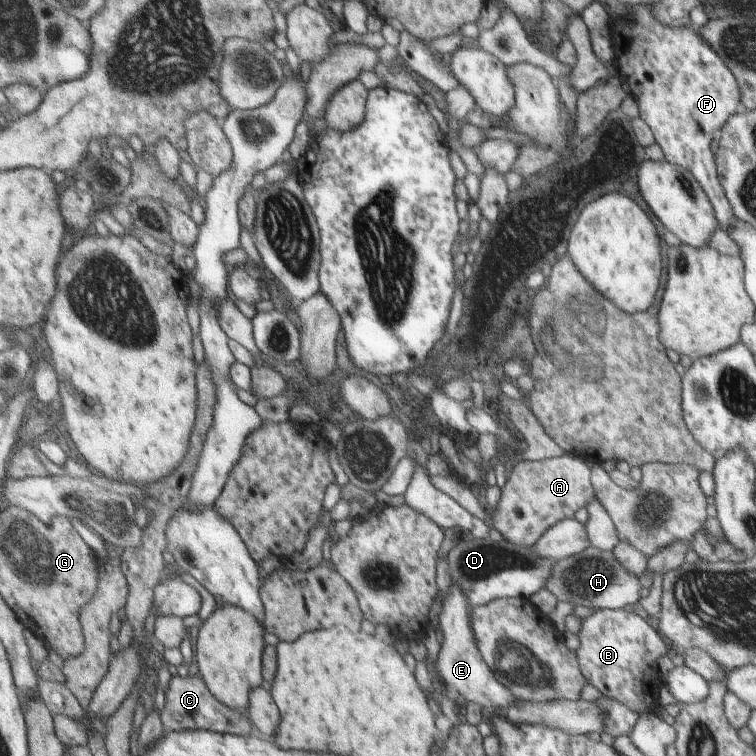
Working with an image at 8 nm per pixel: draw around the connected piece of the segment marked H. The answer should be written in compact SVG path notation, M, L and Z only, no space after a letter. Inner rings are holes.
M591 546L579 552L579 554L568 556L560 561L555 561L550 566L549 576L544 582L547 589L556 602L569 602L573 606L587 606L594 609L622 609L627 604L635 604L638 601L638 591L642 587L638 577L630 575L615 559L611 551L602 551Z

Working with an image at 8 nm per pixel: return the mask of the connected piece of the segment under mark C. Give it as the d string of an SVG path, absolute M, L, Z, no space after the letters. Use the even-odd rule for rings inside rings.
M175 675L168 681L168 687L164 692L165 704L160 712L160 719L164 726L164 732L185 729L203 729L216 733L229 733L247 736L253 727L248 716L226 707L217 700L209 690L204 680L199 675Z

